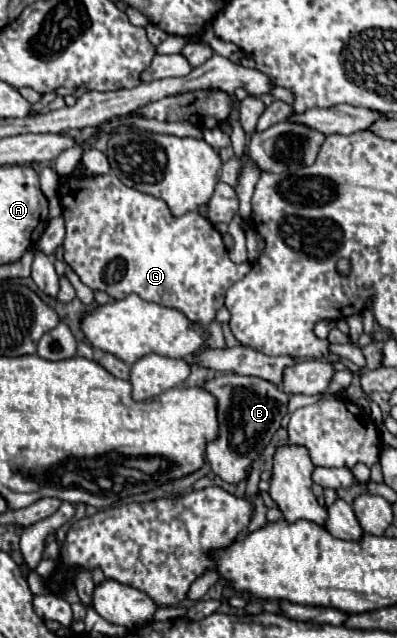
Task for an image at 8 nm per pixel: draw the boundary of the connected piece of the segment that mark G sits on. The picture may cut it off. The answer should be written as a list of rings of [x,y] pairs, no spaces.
[[[70,175],[66,181],[62,181],[58,193],[62,201],[62,215],[66,219],[64,261],[78,273],[82,283],[94,291],[108,293],[112,299],[124,299],[130,293],[136,293],[144,301],[176,309],[192,323],[206,327],[224,307],[224,295],[228,287],[246,277],[252,267],[248,261],[240,265],[230,261],[222,235],[198,211],[188,211],[188,215],[174,217],[162,199],[130,189],[114,175]]]

